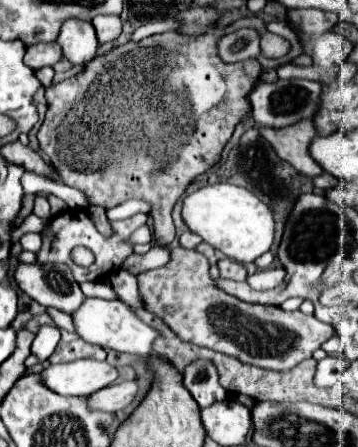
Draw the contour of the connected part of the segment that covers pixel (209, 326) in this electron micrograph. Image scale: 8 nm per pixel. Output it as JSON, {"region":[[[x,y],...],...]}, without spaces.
{"region":[[[177,247],[165,267],[139,273],[137,279],[147,311],[167,321],[183,341],[225,353],[255,367],[289,371],[309,359],[313,351],[335,335],[335,329],[315,315],[283,311],[281,307],[269,305],[251,305],[219,291],[209,277],[209,261],[195,249]]]}

